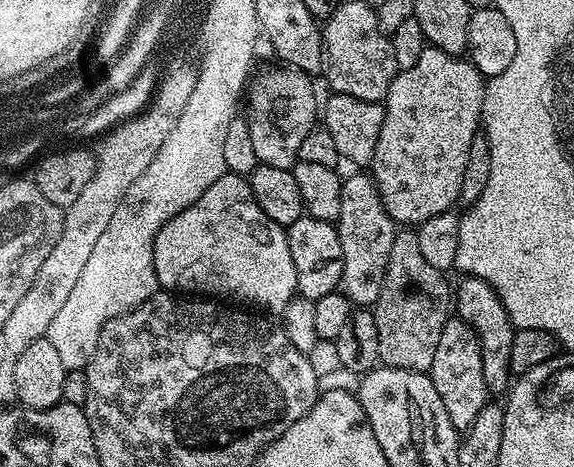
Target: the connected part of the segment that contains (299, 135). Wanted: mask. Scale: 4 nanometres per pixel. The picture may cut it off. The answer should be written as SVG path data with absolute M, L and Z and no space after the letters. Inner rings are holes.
M278 68L282 69L266 69L259 77L257 74L253 78L244 105L244 120L256 161L268 167L293 170L299 161L300 143L304 143L308 131L312 131L319 120L320 97L318 101L314 85L310 82L313 80L307 74L299 69Z

